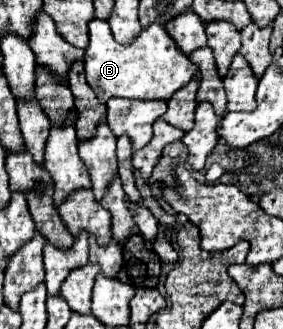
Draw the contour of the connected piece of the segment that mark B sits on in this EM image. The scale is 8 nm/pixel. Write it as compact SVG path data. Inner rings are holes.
M92 20L88 26L90 42L84 50L82 62L86 68L86 80L102 104L114 96L132 100L170 100L172 94L186 86L196 74L196 66L178 50L160 24L142 30L130 46L118 44L104 20Z

